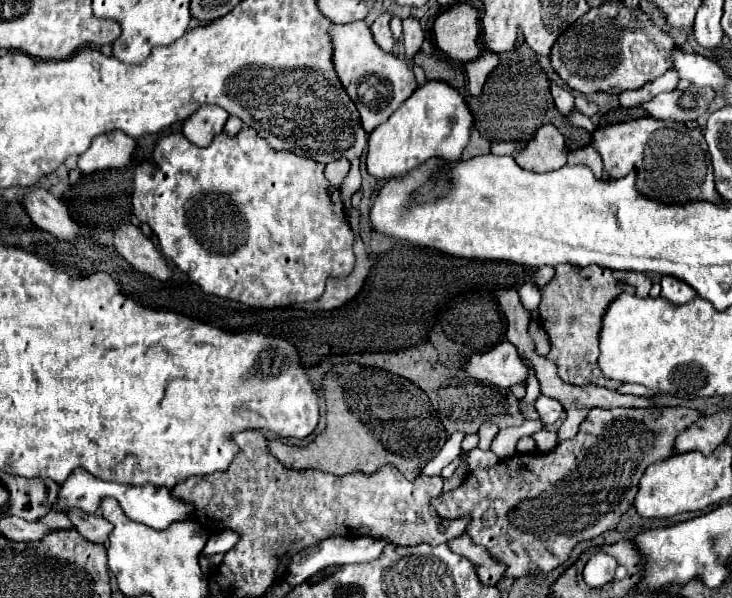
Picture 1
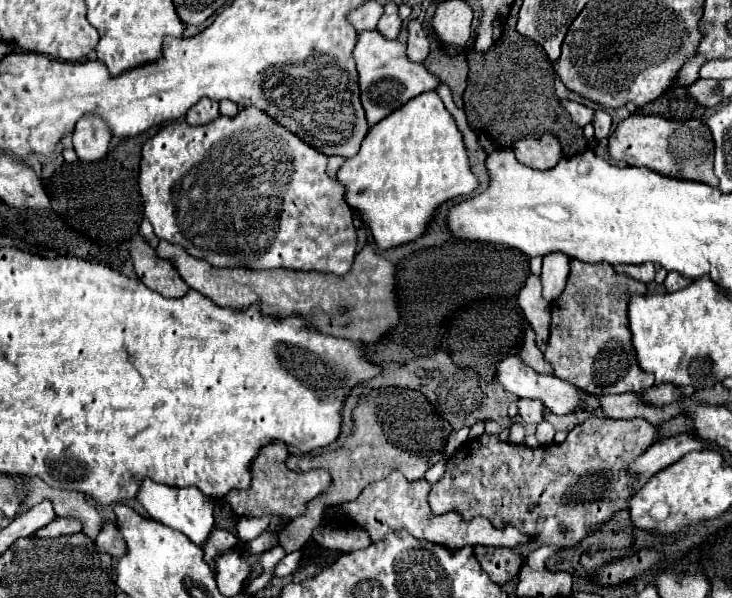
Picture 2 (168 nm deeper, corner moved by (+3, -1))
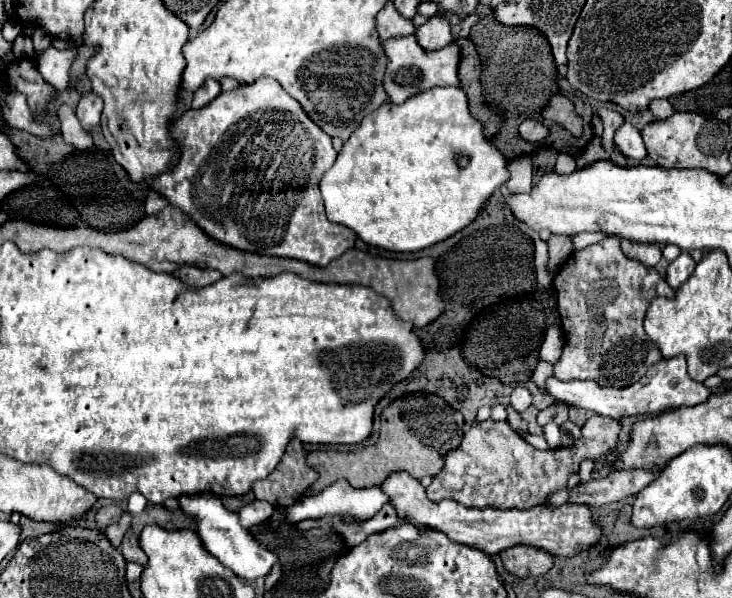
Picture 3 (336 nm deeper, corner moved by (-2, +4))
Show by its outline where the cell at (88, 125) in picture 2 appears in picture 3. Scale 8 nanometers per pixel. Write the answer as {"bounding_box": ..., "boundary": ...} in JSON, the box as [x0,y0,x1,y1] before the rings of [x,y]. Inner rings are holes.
{"bounding_box":[77,92,103,134],"boundary":[[[93,92],[83,94],[83,98],[77,106],[77,118],[79,118],[81,126],[85,128],[85,132],[91,134],[99,126],[101,110],[103,110],[103,100],[97,94],[93,94]]]}

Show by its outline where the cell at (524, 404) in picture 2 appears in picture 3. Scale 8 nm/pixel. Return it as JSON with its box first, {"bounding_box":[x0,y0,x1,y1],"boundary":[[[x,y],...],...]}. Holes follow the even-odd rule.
{"bounding_box":[511,386,531,412],"boundary":[[[517,386],[517,388],[513,390],[513,394],[511,394],[511,406],[513,406],[517,412],[527,410],[527,408],[531,406],[531,394],[529,394],[529,390],[523,388],[523,386]]]}

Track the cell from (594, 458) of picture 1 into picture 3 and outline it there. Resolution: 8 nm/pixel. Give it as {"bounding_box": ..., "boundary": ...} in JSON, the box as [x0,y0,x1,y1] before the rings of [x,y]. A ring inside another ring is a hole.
{"bounding_box":[427,416,621,508],"boundary":[[[591,416],[581,428],[581,438],[571,448],[537,450],[527,444],[507,422],[473,422],[461,444],[447,452],[443,470],[427,488],[427,498],[433,502],[453,500],[465,508],[533,508],[543,504],[553,492],[567,488],[567,480],[579,472],[583,460],[607,460],[617,454],[621,422],[605,416]]]}

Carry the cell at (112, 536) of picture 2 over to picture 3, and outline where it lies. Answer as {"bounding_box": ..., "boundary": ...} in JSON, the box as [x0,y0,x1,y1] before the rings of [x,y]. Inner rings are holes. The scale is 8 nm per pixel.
{"bounding_box":[121,530,147,564],"boundary":[[[127,530],[125,532],[125,536],[123,536],[123,540],[121,540],[121,554],[123,554],[123,558],[125,560],[129,560],[129,562],[137,562],[137,564],[145,564],[145,560],[147,560],[147,556],[145,556],[145,552],[139,548],[139,540],[137,540],[137,536],[131,532],[131,530]]]}

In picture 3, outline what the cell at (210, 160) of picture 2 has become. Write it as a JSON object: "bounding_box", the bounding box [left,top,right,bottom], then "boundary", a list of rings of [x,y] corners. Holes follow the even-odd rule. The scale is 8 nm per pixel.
{"bounding_box":[151,78,357,266],"boundary":[[[269,78],[257,80],[255,84],[249,86],[239,86],[233,92],[221,92],[221,96],[217,96],[217,100],[213,100],[213,104],[207,104],[201,110],[187,110],[179,120],[175,120],[169,126],[169,132],[173,136],[173,140],[177,142],[179,148],[179,162],[173,164],[169,170],[165,170],[163,174],[157,176],[157,180],[151,180],[153,192],[157,192],[159,196],[163,196],[171,206],[179,208],[189,220],[193,220],[209,238],[237,248],[237,250],[245,250],[251,254],[263,254],[263,256],[279,256],[279,258],[295,258],[313,266],[327,266],[331,260],[343,256],[347,250],[351,250],[355,246],[357,234],[353,230],[349,230],[343,224],[333,224],[327,220],[325,216],[325,206],[323,206],[323,198],[321,198],[321,190],[319,190],[319,182],[323,178],[323,174],[333,166],[337,152],[331,146],[331,138],[325,136],[325,132],[321,132],[321,128],[317,128],[317,124],[313,124],[303,108],[299,108],[297,100],[289,98],[287,92],[283,92],[283,88]]]}

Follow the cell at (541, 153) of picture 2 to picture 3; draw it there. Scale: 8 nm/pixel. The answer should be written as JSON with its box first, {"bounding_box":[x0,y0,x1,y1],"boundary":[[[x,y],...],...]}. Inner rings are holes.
{"bounding_box":[519,120,547,142],"boundary":[[[525,120],[519,126],[519,132],[529,142],[537,142],[537,140],[543,140],[547,136],[547,128],[541,122],[535,122],[535,120]]]}

